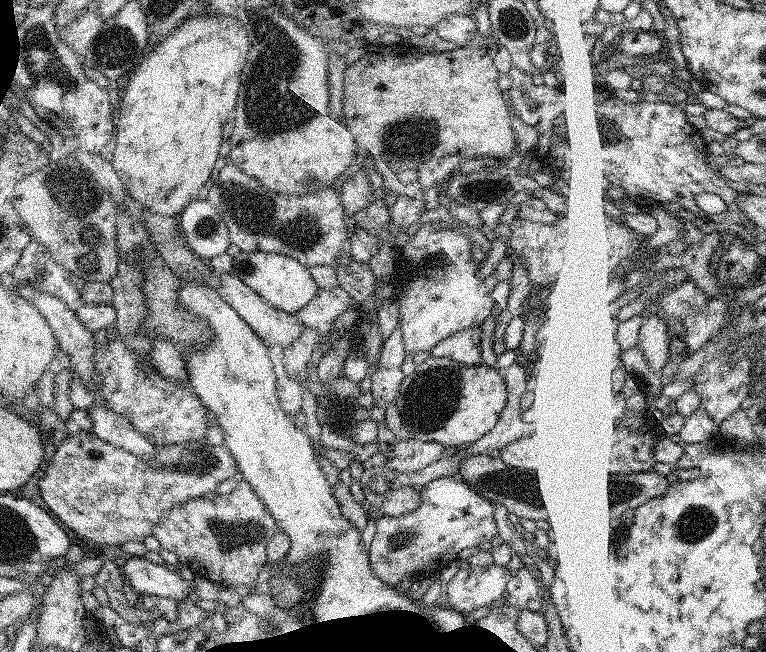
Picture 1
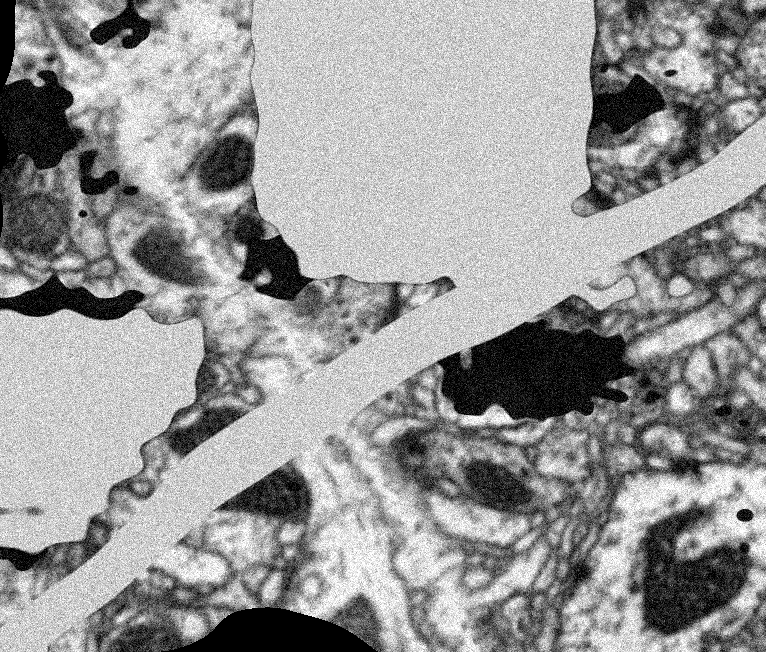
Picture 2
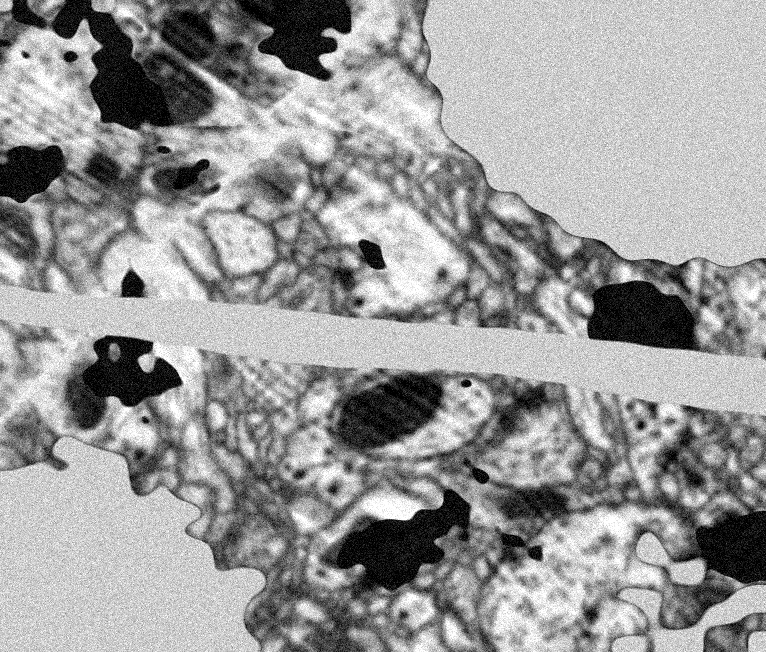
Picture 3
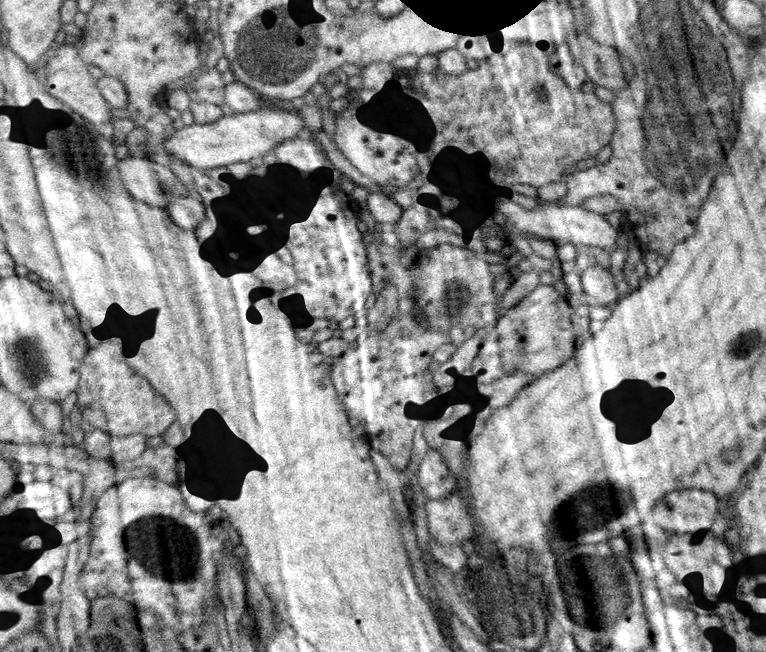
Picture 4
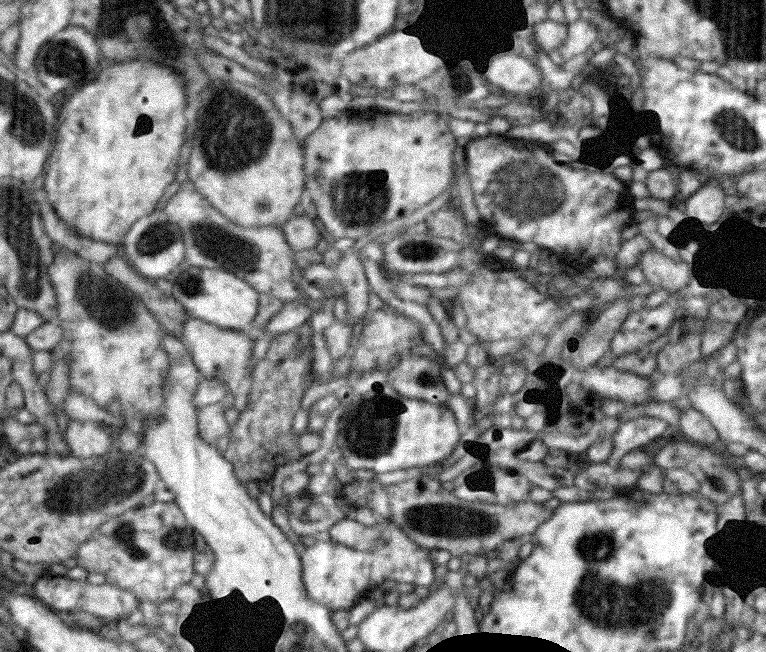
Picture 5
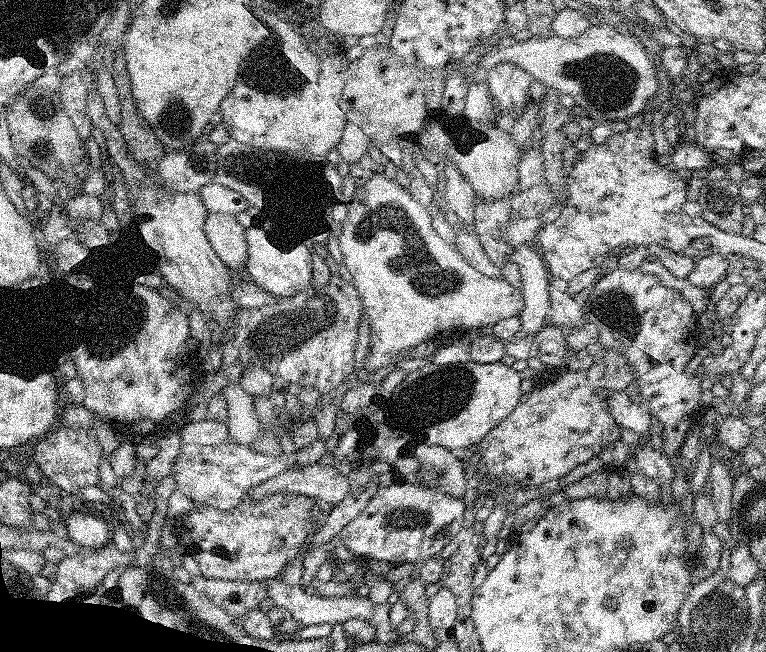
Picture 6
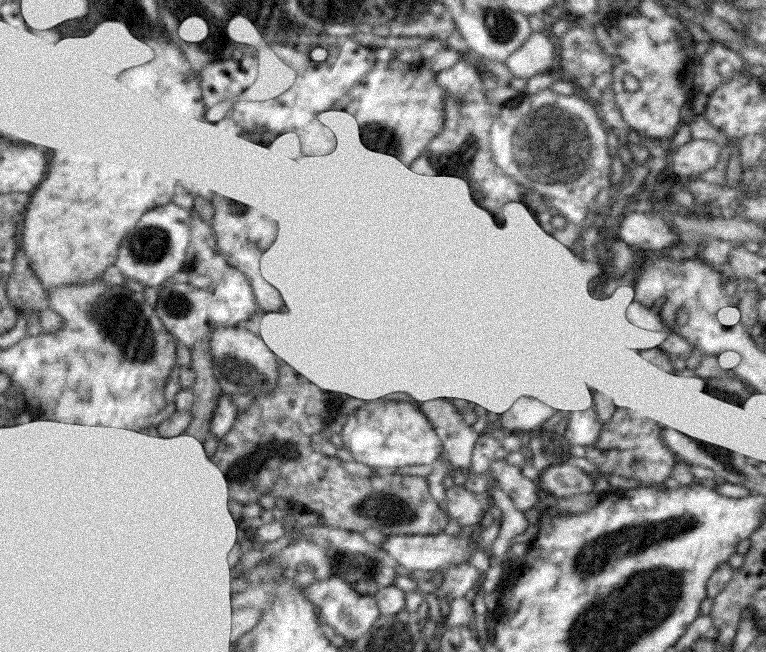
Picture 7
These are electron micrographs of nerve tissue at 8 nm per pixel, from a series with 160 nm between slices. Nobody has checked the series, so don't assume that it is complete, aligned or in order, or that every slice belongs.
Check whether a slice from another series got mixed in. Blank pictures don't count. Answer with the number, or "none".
4

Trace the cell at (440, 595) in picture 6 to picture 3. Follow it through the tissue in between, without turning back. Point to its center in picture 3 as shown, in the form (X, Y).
(457, 638)

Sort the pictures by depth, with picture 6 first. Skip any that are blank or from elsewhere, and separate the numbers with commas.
6, 3, 1, 5, 2, 7

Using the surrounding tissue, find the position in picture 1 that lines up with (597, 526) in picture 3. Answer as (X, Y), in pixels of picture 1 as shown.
(686, 513)

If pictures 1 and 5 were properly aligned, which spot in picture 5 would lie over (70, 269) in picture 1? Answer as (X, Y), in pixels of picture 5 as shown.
(8, 290)

